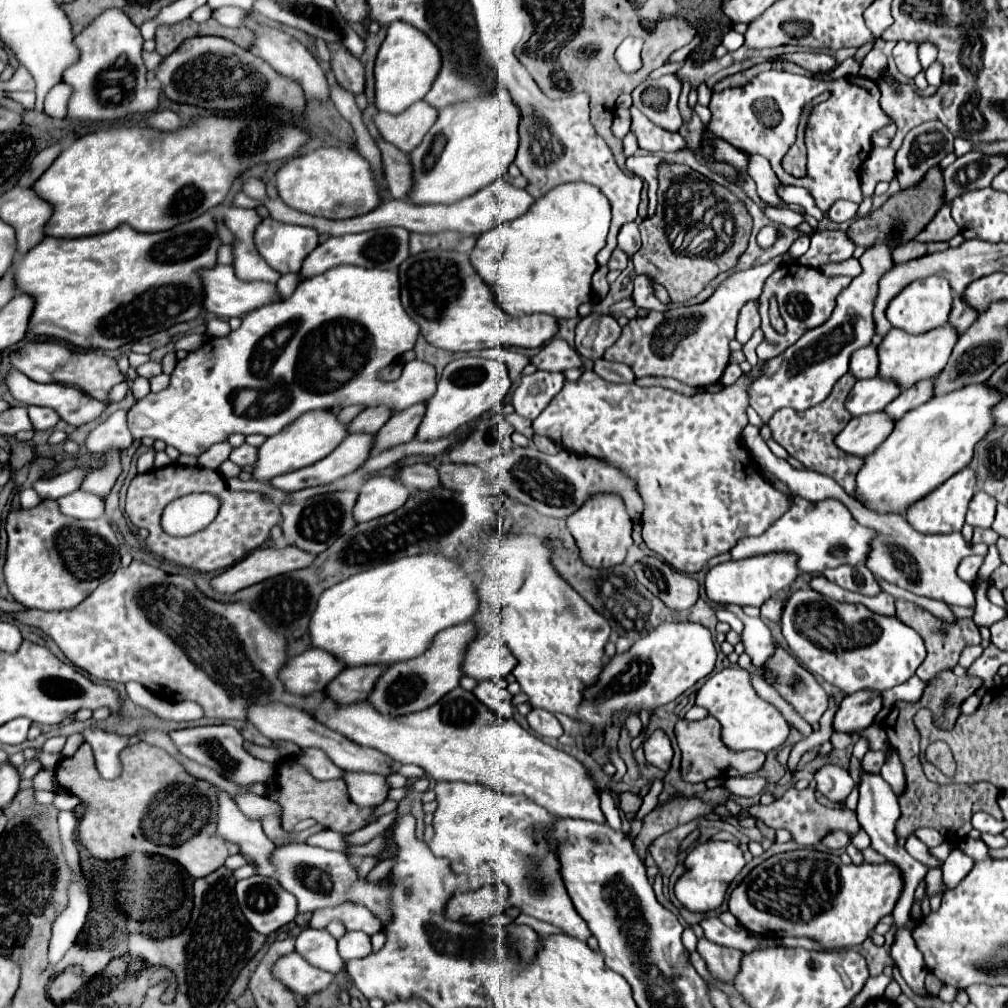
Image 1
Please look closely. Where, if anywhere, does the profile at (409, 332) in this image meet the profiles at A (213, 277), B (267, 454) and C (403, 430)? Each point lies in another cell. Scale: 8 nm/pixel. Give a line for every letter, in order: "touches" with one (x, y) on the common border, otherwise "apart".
A: touches (259, 308)
B: touches (299, 417)
C: touches (410, 406)

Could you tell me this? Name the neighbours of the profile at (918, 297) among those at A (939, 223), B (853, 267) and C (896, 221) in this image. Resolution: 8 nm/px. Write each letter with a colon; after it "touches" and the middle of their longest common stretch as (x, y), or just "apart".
A: apart
B: apart
C: apart

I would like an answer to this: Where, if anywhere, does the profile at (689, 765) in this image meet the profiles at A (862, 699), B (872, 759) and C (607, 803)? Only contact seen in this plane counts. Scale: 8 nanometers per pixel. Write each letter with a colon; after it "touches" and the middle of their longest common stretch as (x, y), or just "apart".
A: apart
B: apart
C: apart

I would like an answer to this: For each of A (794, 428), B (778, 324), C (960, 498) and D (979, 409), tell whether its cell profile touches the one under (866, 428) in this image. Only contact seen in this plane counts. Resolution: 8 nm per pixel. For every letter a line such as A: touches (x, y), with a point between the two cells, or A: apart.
A: touches (841, 448)
B: apart
C: apart
D: touches (882, 441)

